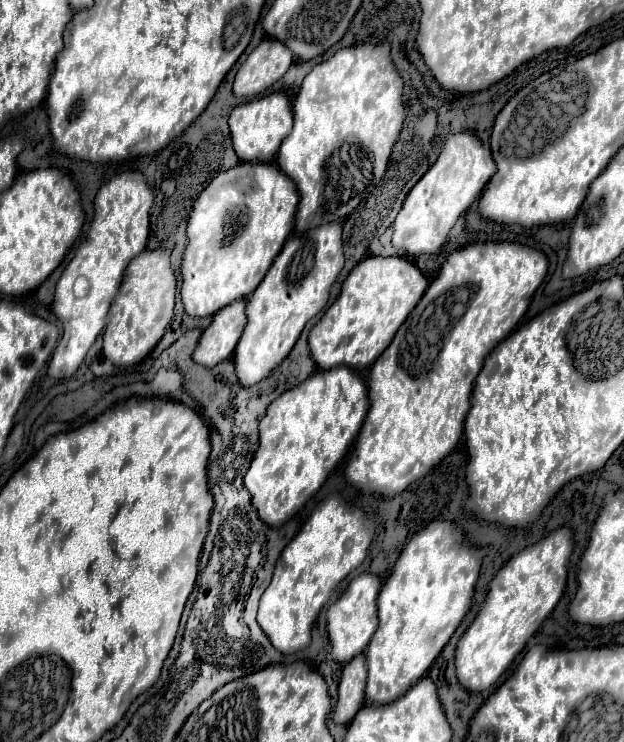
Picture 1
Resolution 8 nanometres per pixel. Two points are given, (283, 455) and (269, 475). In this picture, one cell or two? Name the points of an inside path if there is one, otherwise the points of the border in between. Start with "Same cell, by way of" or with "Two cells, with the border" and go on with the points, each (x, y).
Same cell, by way of (275, 466)

